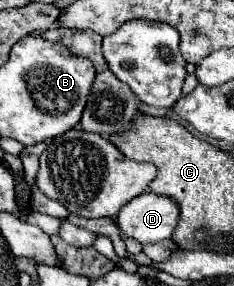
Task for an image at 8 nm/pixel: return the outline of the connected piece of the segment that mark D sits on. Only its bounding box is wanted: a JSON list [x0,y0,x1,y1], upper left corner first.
[118,192,180,244]

